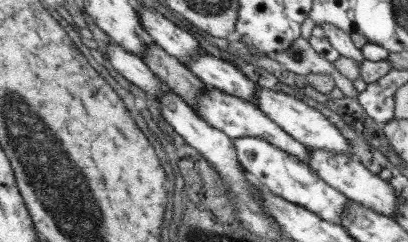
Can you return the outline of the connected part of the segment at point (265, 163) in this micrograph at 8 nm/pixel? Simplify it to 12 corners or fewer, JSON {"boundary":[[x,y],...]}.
{"boundary":[[265,138],[233,140],[251,184],[339,224],[351,200]]}

